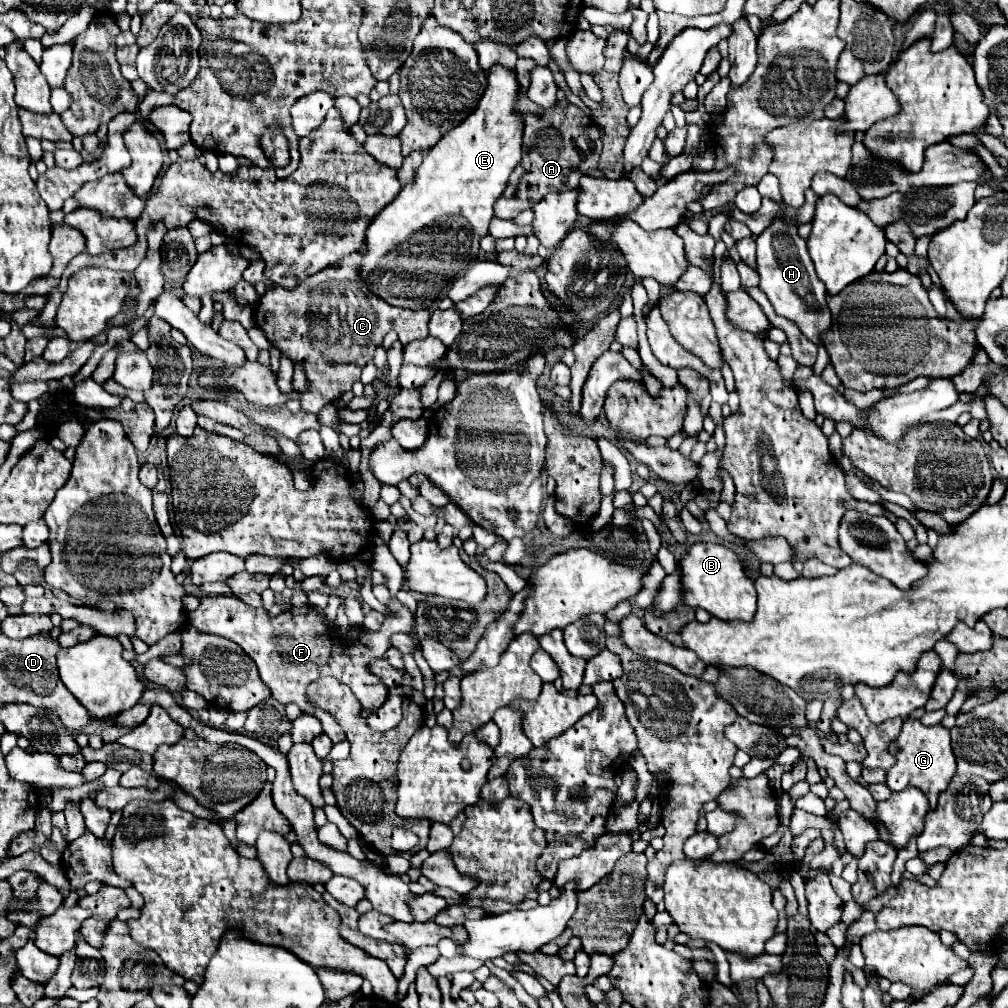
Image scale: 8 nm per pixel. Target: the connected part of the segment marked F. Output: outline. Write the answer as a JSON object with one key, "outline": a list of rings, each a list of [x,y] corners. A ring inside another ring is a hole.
{"outline":[[[213,596],[213,598],[201,598],[201,604],[197,610],[189,612],[189,622],[199,632],[207,634],[219,634],[233,642],[237,642],[257,664],[261,680],[271,688],[271,694],[281,704],[297,704],[301,712],[311,714],[319,718],[323,724],[323,734],[331,738],[331,742],[345,740],[345,734],[337,726],[336,720],[321,708],[311,706],[305,700],[307,686],[321,678],[321,674],[337,678],[341,684],[347,684],[351,692],[361,702],[361,708],[367,712],[375,712],[383,706],[387,700],[387,688],[385,684],[369,672],[369,664],[377,658],[383,658],[385,650],[391,646],[389,638],[395,632],[409,632],[413,624],[411,612],[393,598],[389,602],[391,616],[385,618],[379,632],[365,632],[363,628],[351,628],[349,638],[341,640],[339,632],[335,634],[333,628],[329,628],[325,622],[315,620],[315,610],[311,606],[295,608],[281,612],[277,618],[269,618],[269,614],[263,608],[247,608],[243,602],[239,602],[233,596]]]}

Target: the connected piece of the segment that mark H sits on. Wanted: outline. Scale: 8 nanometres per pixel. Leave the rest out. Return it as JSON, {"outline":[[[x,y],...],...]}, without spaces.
{"outline":[[[779,220],[757,238],[757,266],[761,278],[759,288],[767,294],[775,312],[795,322],[805,338],[821,346],[821,334],[831,328],[831,312],[825,300],[825,286],[813,272],[813,262],[809,260],[805,240],[797,236],[795,224]]]}

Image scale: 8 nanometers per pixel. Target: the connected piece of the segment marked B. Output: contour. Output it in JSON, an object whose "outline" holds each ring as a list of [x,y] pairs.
{"outline":[[[693,544],[679,560],[681,592],[687,608],[703,608],[719,620],[751,620],[757,610],[757,592],[753,580],[741,566],[737,554],[723,544]]]}

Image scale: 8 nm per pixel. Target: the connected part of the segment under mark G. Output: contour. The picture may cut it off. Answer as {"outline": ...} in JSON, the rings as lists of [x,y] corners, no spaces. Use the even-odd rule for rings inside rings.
{"outline":[[[907,718],[903,722],[901,736],[889,746],[889,752],[897,758],[895,766],[887,772],[887,786],[889,790],[905,790],[907,786],[915,786],[925,792],[929,798],[931,810],[937,808],[937,798],[939,794],[947,788],[955,774],[955,756],[951,750],[951,738],[949,730],[943,728],[941,724],[935,726],[923,726],[919,720]]]}

